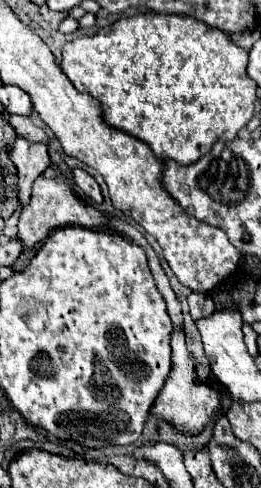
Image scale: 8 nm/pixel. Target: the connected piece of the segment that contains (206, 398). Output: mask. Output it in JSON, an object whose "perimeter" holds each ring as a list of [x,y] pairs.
{"perimeter":[[[174,326],[172,328],[172,372],[166,378],[166,384],[162,386],[156,402],[152,404],[152,414],[162,418],[164,422],[172,424],[174,430],[186,434],[186,436],[196,436],[200,434],[210,420],[220,412],[222,402],[218,392],[212,386],[206,386],[202,382],[196,380],[196,358],[192,356],[192,352],[188,350],[186,342],[184,342],[184,328],[182,326]]]}

